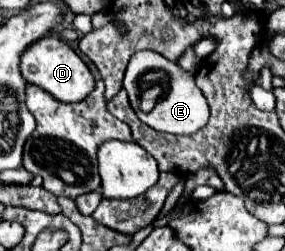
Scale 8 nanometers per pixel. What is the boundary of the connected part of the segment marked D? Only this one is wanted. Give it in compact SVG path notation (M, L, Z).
M43 37L31 43L31 47L23 51L19 65L21 65L21 75L27 83L43 87L47 93L51 93L57 101L63 103L83 101L95 87L95 79L89 67L83 63L83 59L65 41L57 37Z

